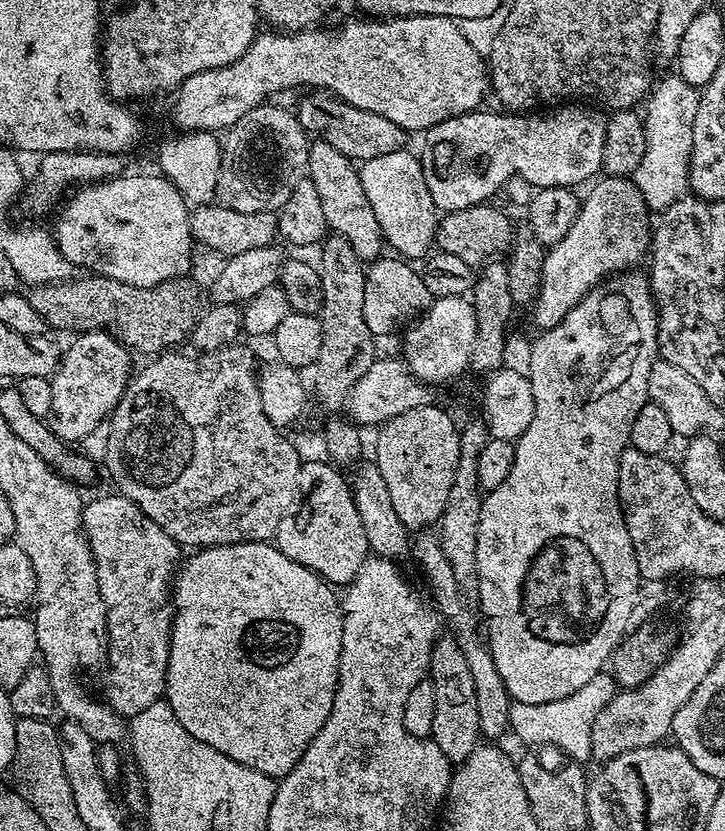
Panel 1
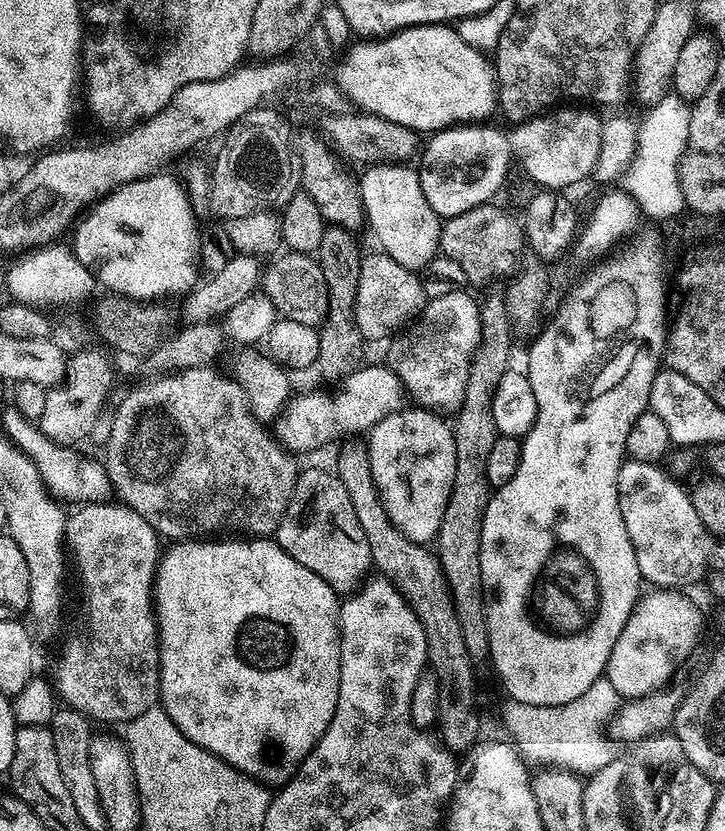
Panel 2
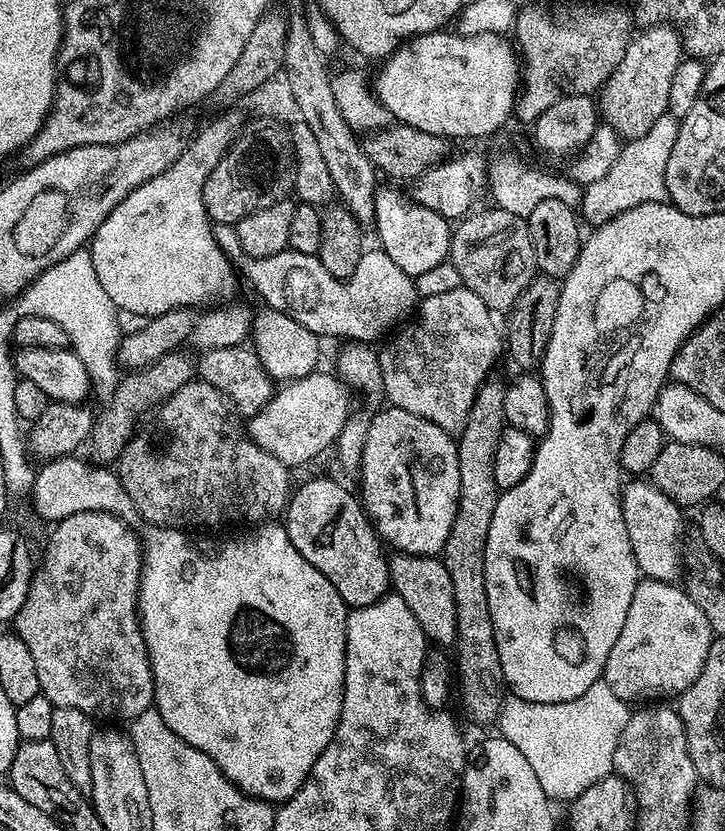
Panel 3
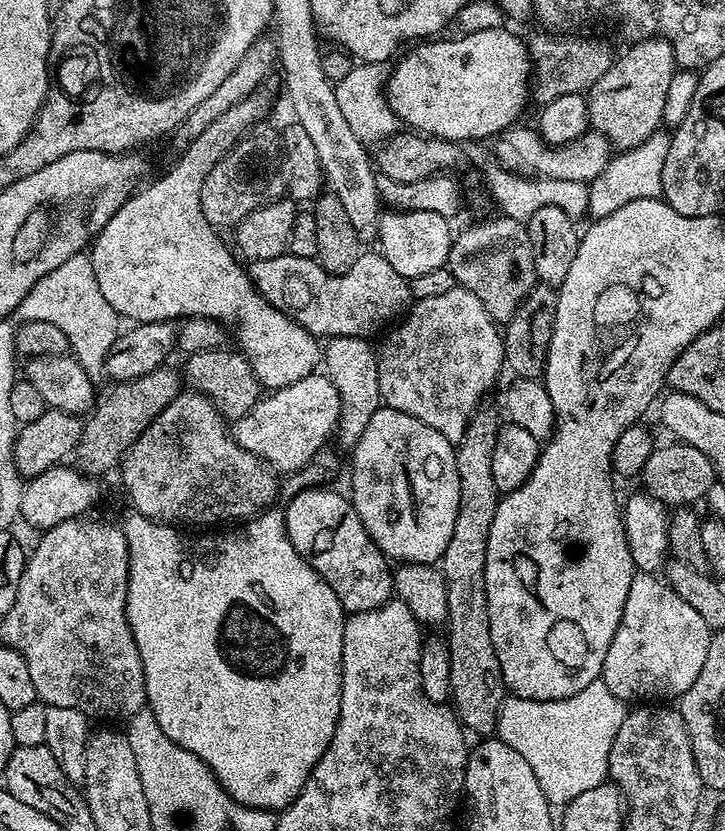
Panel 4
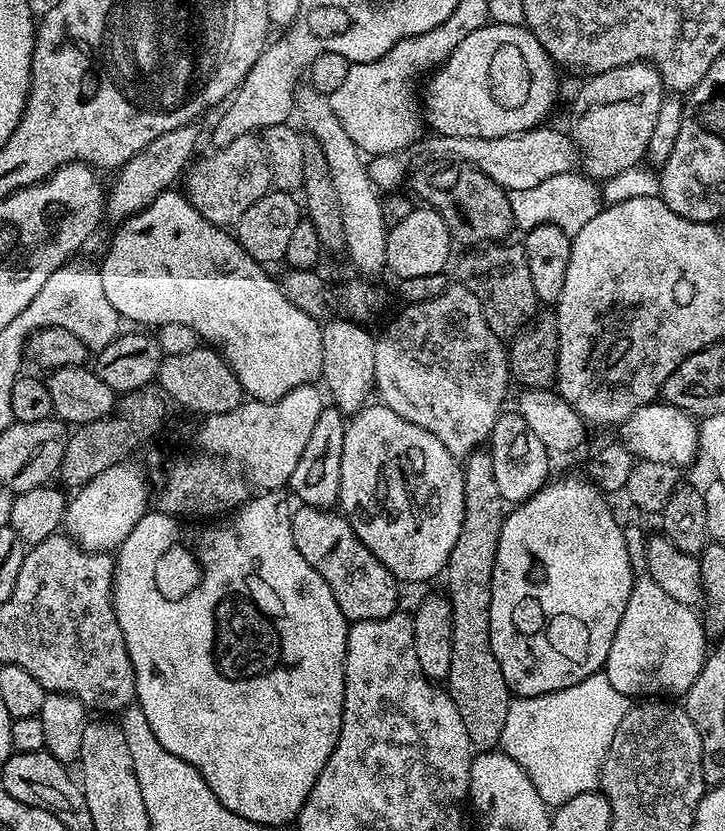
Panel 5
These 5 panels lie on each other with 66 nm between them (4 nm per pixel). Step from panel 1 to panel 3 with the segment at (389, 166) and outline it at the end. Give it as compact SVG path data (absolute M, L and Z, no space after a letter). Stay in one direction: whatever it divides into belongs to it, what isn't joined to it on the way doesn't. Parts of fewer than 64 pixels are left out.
M380 186L376 190L374 229L380 235L378 244L394 260L395 265L414 278L449 259L448 248L452 245L450 224L434 210L416 203L411 195L403 196L396 189L399 187L388 187L392 188Z

